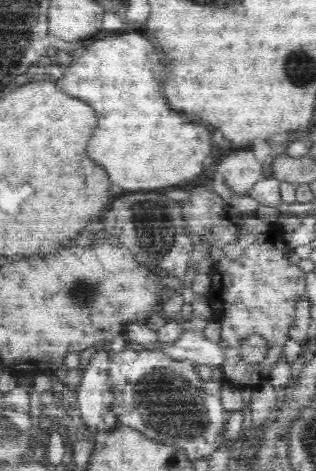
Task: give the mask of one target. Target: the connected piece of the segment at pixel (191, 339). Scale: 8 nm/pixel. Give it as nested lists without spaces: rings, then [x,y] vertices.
[[[183,332],[174,343],[166,343],[160,348],[176,361],[217,367],[223,362],[222,349],[217,343],[208,340],[204,333]]]

